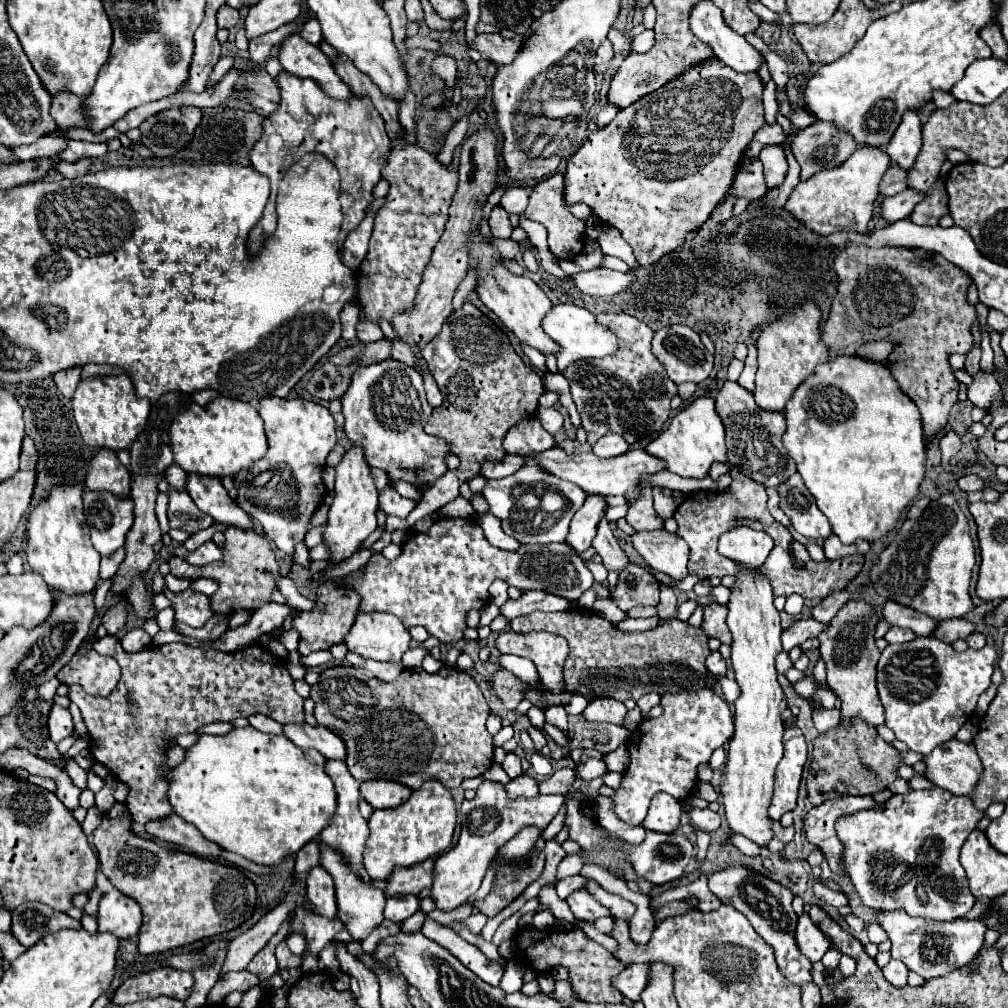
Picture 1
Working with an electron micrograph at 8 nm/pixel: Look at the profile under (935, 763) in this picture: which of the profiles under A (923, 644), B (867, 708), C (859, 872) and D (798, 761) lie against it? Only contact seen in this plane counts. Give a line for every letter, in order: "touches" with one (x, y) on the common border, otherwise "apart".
A: touches (937, 745)
B: apart
C: touches (951, 792)
D: apart

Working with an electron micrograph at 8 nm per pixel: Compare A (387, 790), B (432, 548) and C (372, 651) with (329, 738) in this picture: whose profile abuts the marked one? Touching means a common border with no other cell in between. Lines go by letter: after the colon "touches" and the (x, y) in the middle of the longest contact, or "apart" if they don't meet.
A: apart
B: apart
C: apart

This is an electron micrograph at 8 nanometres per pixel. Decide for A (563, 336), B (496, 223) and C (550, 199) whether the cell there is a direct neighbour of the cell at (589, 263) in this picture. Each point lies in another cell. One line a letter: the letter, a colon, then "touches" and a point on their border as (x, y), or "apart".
A: apart
B: apart
C: touches (573, 257)

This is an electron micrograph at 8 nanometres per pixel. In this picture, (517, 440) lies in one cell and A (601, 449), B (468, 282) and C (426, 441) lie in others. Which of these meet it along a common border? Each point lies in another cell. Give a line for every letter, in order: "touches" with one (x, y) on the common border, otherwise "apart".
A: apart
B: apart
C: apart

